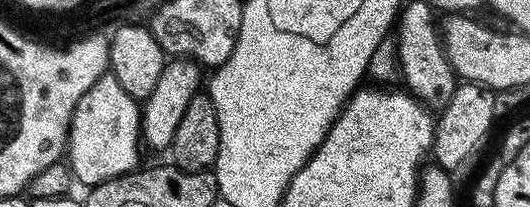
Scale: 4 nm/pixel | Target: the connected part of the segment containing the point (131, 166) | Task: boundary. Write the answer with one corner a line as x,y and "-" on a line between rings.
107,72
80,96
80,104
76,104
76,112
70,125
68,143
68,165
71,175
83,182
86,188
99,186
121,174
129,174
139,169
138,146
142,136
142,111
139,99
128,96
124,88
120,88
120,80

